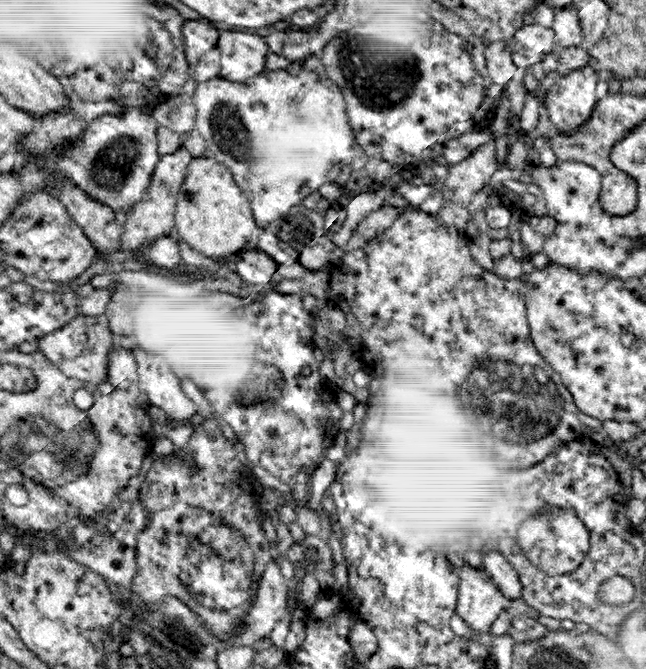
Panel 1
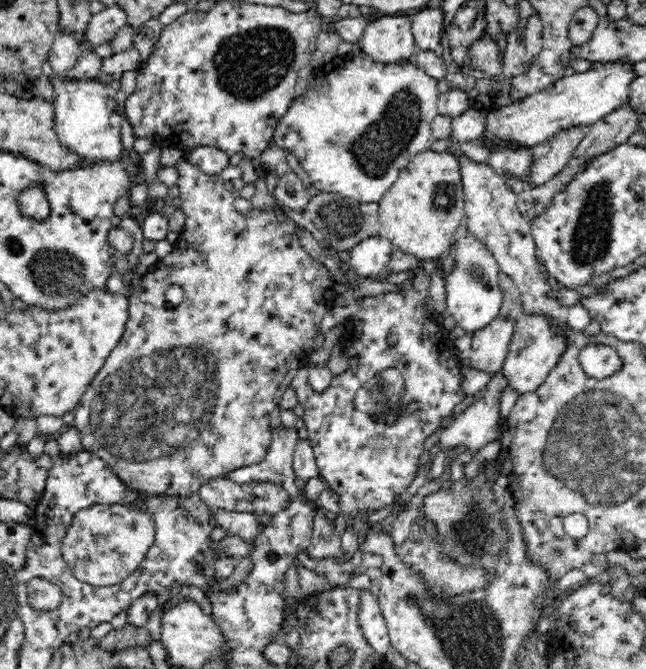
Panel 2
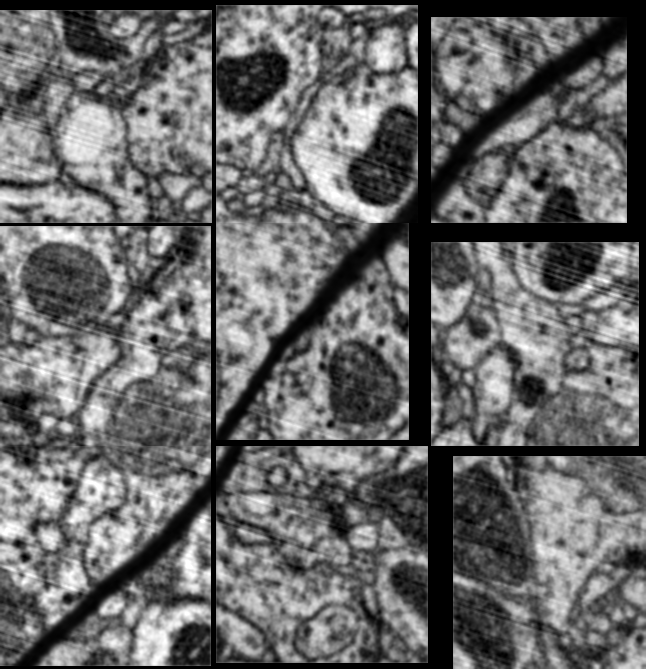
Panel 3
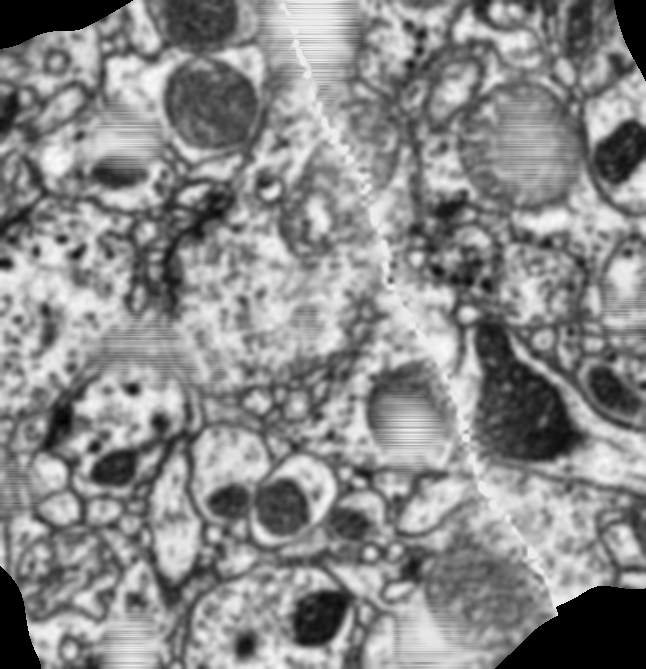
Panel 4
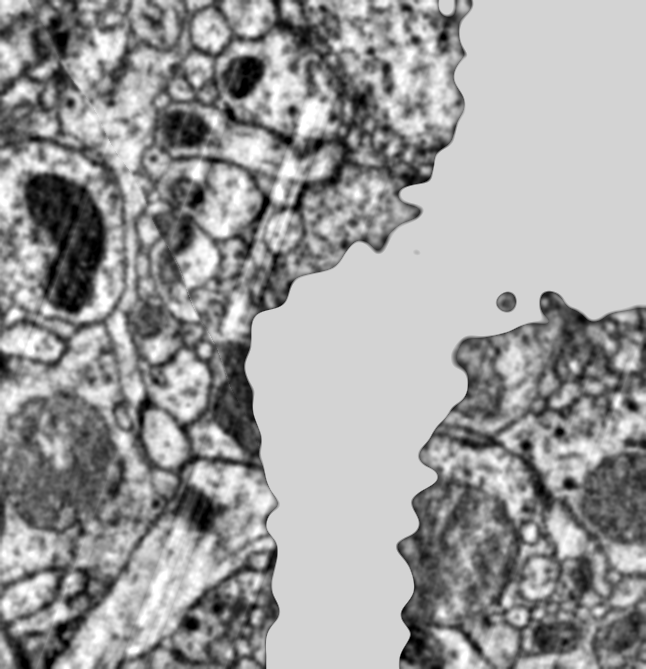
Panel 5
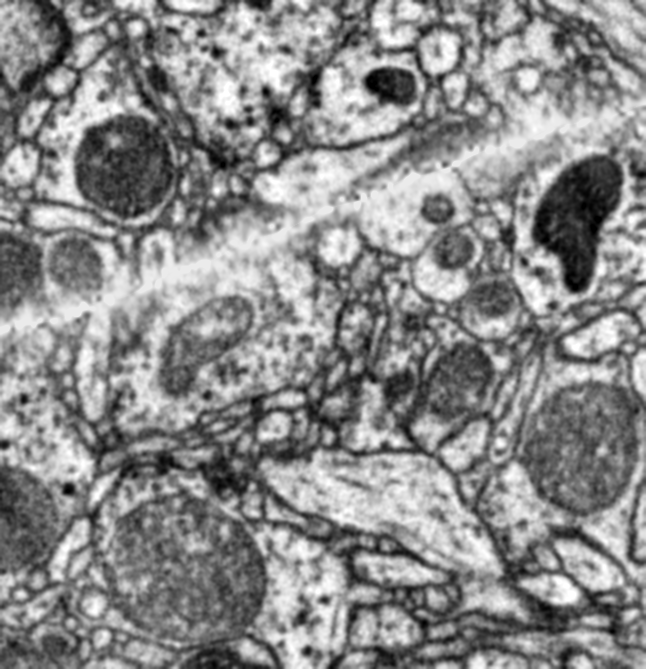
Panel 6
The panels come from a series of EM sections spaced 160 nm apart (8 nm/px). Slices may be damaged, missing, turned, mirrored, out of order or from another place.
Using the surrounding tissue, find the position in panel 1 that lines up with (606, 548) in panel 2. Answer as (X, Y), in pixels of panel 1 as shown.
(50, 539)

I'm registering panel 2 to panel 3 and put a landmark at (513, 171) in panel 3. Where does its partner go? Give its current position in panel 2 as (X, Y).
(552, 172)

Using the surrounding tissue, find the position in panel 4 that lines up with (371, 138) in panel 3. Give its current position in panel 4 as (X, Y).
(127, 436)

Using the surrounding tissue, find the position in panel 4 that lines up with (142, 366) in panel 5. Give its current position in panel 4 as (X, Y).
(383, 524)

